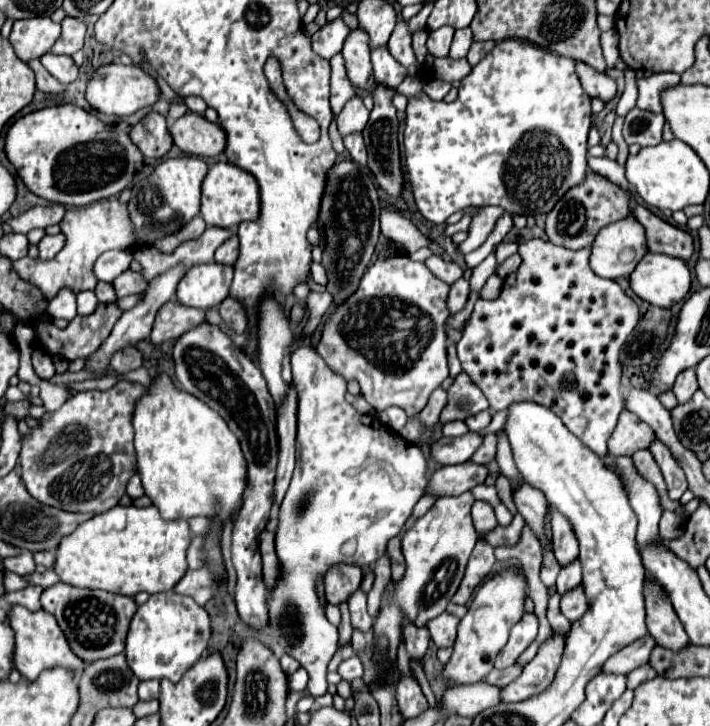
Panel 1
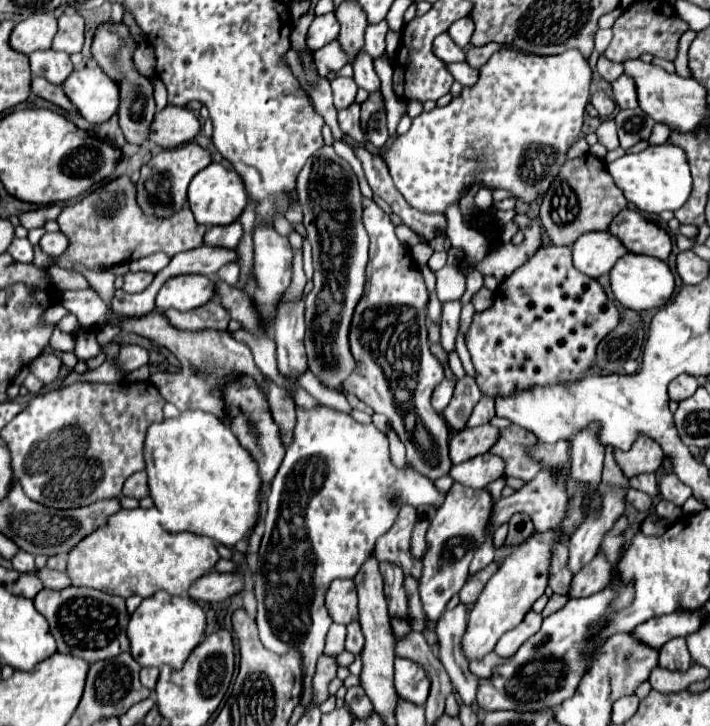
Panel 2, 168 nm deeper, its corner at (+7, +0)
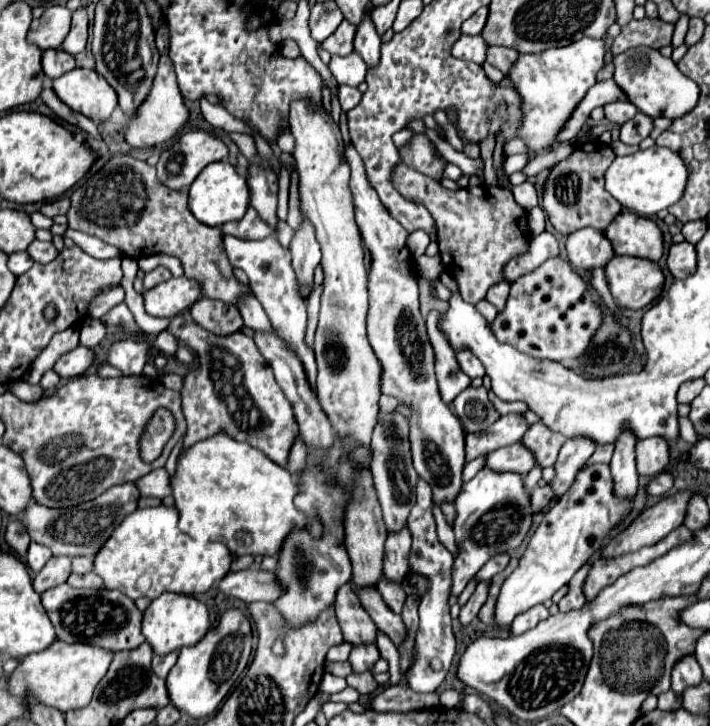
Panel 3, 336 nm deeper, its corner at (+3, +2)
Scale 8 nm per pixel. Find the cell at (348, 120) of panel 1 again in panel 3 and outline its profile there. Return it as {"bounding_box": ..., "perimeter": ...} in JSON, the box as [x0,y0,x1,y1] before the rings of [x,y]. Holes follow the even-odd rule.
{"bounding_box":[329,51,367,87],"perimeter":[[[355,51],[347,57],[331,57],[329,69],[339,85],[349,85],[349,87],[357,87],[359,83],[363,83],[367,73],[363,59]]]}

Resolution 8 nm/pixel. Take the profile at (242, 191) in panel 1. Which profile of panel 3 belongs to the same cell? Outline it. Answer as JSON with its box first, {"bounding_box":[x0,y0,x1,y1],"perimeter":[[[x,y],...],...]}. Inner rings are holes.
{"bounding_box":[189,161,249,227],"perimeter":[[[217,161],[217,163],[207,165],[207,169],[203,169],[203,173],[199,173],[199,177],[193,181],[193,185],[189,189],[191,213],[201,223],[211,225],[211,227],[219,227],[229,221],[239,221],[239,217],[243,217],[247,207],[249,207],[247,181],[241,175],[237,175],[235,167],[229,165],[227,161]]]}

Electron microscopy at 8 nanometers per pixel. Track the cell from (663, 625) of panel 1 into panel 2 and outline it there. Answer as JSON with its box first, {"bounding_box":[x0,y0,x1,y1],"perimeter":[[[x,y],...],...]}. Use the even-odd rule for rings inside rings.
{"bounding_box":[659,637,693,671],"perimeter":[[[683,637],[671,639],[661,647],[661,657],[659,657],[659,665],[663,669],[669,671],[687,671],[687,667],[691,667],[693,659],[687,651],[687,643]]]}

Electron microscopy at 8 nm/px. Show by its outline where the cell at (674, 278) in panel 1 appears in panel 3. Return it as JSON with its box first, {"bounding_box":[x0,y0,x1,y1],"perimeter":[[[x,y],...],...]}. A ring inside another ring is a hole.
{"bounding_box":[605,255,665,309],"perimeter":[[[615,255],[607,267],[605,277],[615,305],[621,309],[643,309],[653,303],[665,285],[661,267],[641,257]]]}

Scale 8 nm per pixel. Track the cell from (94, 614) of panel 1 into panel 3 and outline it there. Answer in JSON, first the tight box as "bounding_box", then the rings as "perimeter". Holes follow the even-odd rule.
{"bounding_box":[41,583,143,653],"perimeter":[[[67,583],[47,589],[41,603],[55,627],[55,635],[65,643],[91,643],[111,653],[135,649],[143,643],[141,637],[141,611],[135,603],[119,591],[109,589],[75,589]],[[101,641],[101,643],[97,643]]]}

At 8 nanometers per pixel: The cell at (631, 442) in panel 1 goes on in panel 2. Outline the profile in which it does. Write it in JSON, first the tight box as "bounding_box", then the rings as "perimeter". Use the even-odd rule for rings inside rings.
{"bounding_box":[615,437,663,479],"perimeter":[[[639,437],[629,451],[615,449],[615,459],[627,479],[631,479],[631,475],[655,473],[663,463],[663,451],[653,439]]]}

